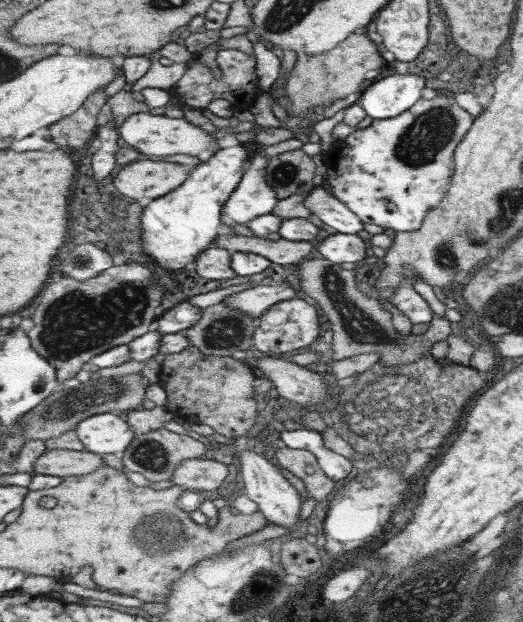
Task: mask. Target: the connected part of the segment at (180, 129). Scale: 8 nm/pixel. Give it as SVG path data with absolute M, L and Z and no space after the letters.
M135 113L124 122L119 123L120 137L130 146L139 150L144 155L177 155L177 153L195 156L199 159L205 157L203 153L209 153L211 157L219 150L223 150L219 142L211 138L211 133L199 129L189 123L187 119L175 119L153 113Z

